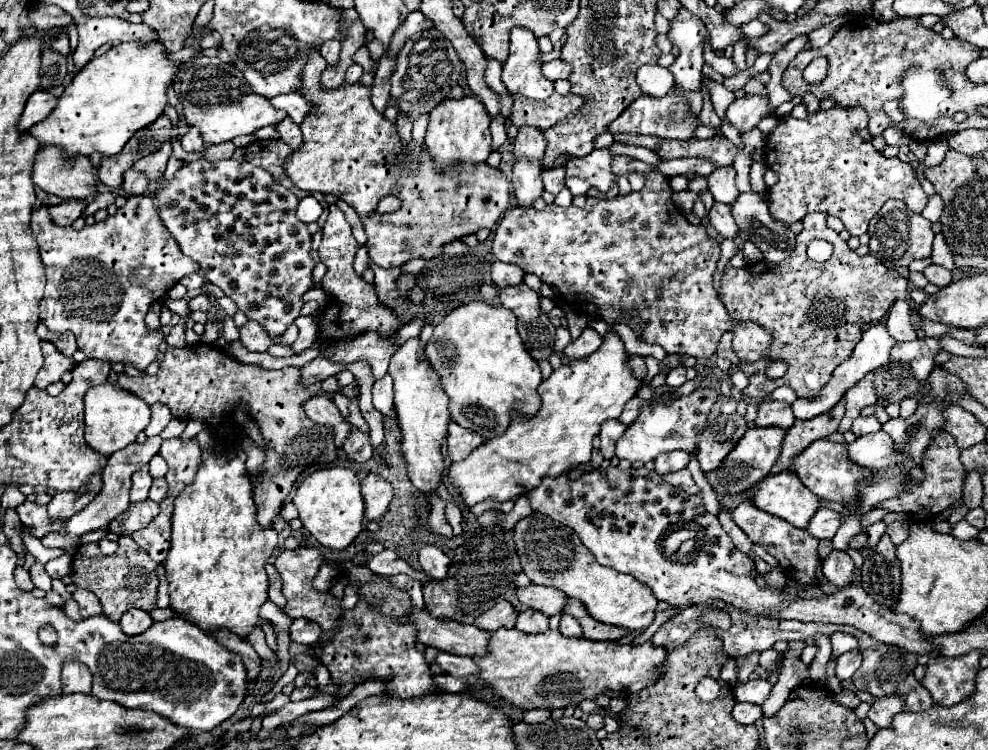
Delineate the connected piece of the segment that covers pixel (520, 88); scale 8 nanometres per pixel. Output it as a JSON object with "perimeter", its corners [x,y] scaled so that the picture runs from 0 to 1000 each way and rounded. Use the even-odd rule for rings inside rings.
{"perimeter":[[[518,39],[516,73],[508,87],[508,108],[520,129],[551,135],[561,124],[561,111],[547,97],[545,71],[545,55],[536,39]]]}

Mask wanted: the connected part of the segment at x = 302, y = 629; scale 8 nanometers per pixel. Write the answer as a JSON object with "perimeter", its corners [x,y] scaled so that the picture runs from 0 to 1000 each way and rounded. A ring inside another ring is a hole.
{"perimeter":[[[298,825],[296,836],[294,836],[294,852],[300,857],[320,857],[326,849],[326,839],[312,825]]]}

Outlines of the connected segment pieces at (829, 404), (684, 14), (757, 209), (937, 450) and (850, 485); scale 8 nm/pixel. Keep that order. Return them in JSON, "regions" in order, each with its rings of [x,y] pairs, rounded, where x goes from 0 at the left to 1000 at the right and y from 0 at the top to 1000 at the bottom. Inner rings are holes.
{"regions":[[[[893,428],[887,431],[887,433],[881,433],[881,436],[874,441],[870,457],[864,463],[862,473],[860,473],[852,487],[846,489],[846,495],[842,497],[842,505],[840,505],[838,513],[830,521],[830,527],[828,527],[826,532],[822,532],[822,535],[820,535],[820,532],[806,532],[806,535],[802,537],[802,545],[804,545],[806,559],[822,559],[822,556],[826,556],[826,553],[836,551],[838,545],[842,545],[842,543],[846,540],[846,535],[850,535],[850,532],[854,529],[854,524],[856,524],[864,511],[868,511],[877,497],[881,497],[881,495],[893,489],[893,487],[899,481],[899,473],[901,473],[901,468],[903,468],[905,460],[907,460],[907,455],[905,455],[905,449],[899,444],[899,439],[897,439],[897,433],[895,433]]],[[[694,9],[686,12],[686,23],[680,25],[680,36],[676,41],[676,52],[686,68],[684,81],[678,87],[678,95],[684,105],[684,113],[692,119],[709,116],[715,44],[717,41],[709,23],[698,17]]],[[[749,257],[741,271],[741,289],[745,289],[747,305],[773,337],[773,345],[789,351],[804,335],[806,313],[781,292],[773,260]]],[[[951,577],[935,607],[935,620],[933,620],[937,631],[935,641],[931,647],[925,647],[921,652],[923,657],[911,657],[909,663],[891,671],[891,676],[895,676],[897,681],[925,684],[927,692],[943,692],[949,684],[953,684],[955,679],[960,679],[968,665],[974,663],[974,617],[970,615],[972,601],[974,599],[968,593],[968,585],[962,577]]],[[[830,585],[824,588],[820,596],[816,596],[810,607],[804,609],[802,625],[806,628],[806,633],[812,639],[812,644],[830,665],[836,668],[846,668],[852,673],[862,673],[866,665],[866,641],[868,639],[877,639],[883,628],[881,625],[872,625],[864,617],[860,617],[856,612],[856,593],[850,591],[842,591],[838,585]]]]}

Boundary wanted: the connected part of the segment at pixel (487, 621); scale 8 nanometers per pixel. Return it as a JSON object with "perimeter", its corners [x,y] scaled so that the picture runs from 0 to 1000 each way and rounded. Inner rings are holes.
{"perimeter":[[[504,799],[502,807],[492,817],[488,817],[480,833],[490,841],[500,841],[506,836],[520,836],[522,825],[524,825],[524,815],[514,801]]]}

